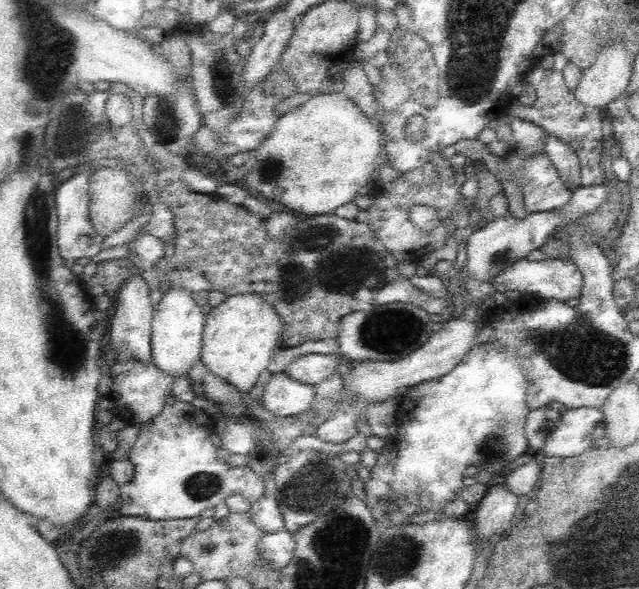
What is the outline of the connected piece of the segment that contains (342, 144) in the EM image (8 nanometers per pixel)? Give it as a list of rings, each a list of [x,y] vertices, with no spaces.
[[[344,92],[316,94],[303,104],[290,109],[278,118],[274,131],[258,149],[250,152],[245,166],[248,171],[241,185],[254,198],[275,201],[289,207],[298,216],[330,214],[340,205],[353,201],[362,187],[375,180],[378,155],[383,148],[380,126],[367,115]]]

